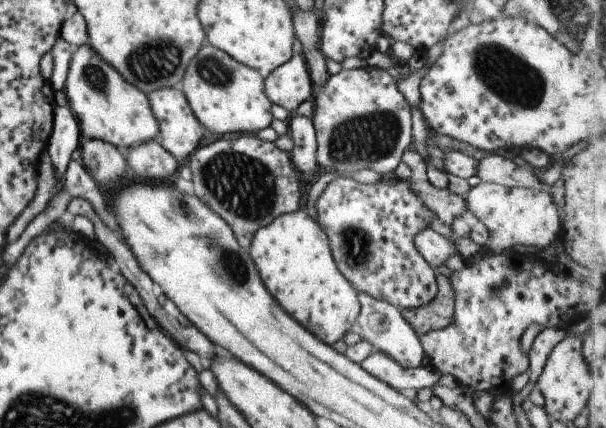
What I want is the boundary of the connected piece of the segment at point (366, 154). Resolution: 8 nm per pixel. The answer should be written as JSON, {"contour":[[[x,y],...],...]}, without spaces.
{"contour":[[[340,69],[327,77],[320,89],[313,89],[312,115],[315,130],[317,164],[326,171],[350,172],[369,168],[384,175],[397,167],[402,153],[412,148],[410,136],[410,107],[407,99],[398,90],[395,80],[383,69]]]}

